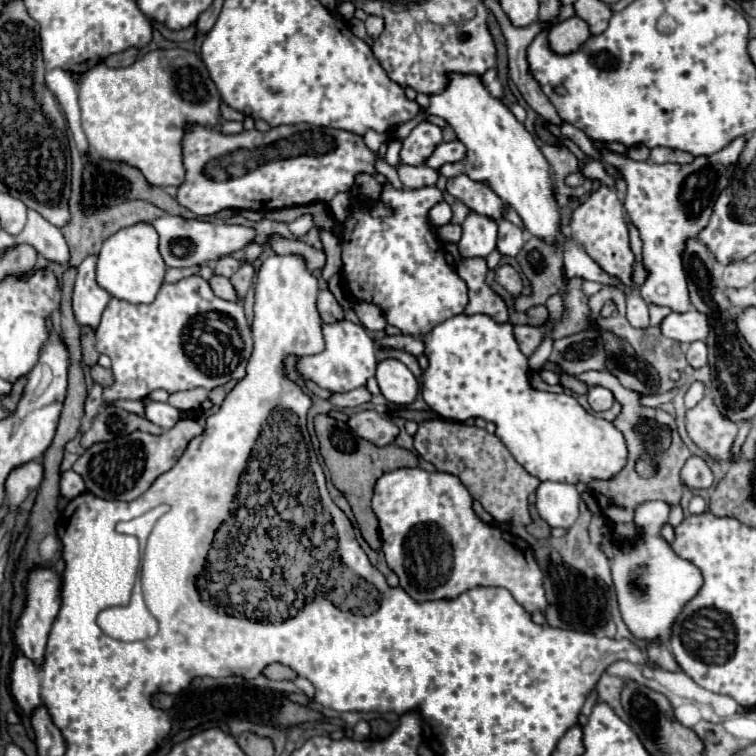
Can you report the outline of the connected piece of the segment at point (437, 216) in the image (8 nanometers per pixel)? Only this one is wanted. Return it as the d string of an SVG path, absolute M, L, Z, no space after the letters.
M441 201L441 203L435 203L433 207L431 207L431 211L429 211L429 221L431 221L431 225L435 225L435 227L439 227L439 225L445 225L445 223L449 223L451 221L451 207L445 203L445 201Z

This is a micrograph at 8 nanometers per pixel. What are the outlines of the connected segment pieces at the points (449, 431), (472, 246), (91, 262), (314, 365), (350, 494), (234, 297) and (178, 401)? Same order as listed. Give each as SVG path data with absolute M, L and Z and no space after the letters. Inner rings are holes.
M433 419L419 425L413 437L417 453L435 465L437 471L451 473L461 479L473 499L477 499L487 513L499 523L509 523L515 527L525 527L531 523L527 497L541 483L537 477L529 475L501 443L501 439L485 429L467 423L455 423L445 419Z
M469 213L463 223L463 237L457 243L463 259L489 257L495 251L497 241L497 223L483 215Z
M89 255L83 259L83 263L77 267L77 279L75 279L75 291L73 291L73 311L79 325L91 325L97 327L101 313L111 299L111 295L99 287L95 279L95 263L97 255Z
M343 319L333 325L323 325L323 337L325 337L323 353L299 359L301 375L305 379L315 381L319 387L333 391L333 393L347 393L357 387L363 387L367 383L367 379L375 373L375 367L377 367L375 343L367 335L365 327Z
M317 415L315 417L315 433L317 433L319 443L321 443L321 455L323 455L327 467L331 471L331 481L347 497L347 501L353 509L355 521L359 523L363 539L369 543L369 547L373 551L381 551L379 525L377 525L375 513L371 509L371 497L373 497L375 483L385 471L395 471L401 467L417 467L419 465L417 455L407 451L407 449L401 449L397 445L375 447L373 443L353 435L343 421L331 419L329 415Z
M215 275L211 281L209 281L213 293L225 301L241 301L235 287L231 285L231 281L227 277L221 277L221 275Z
M189 389L189 391L177 391L169 395L169 405L177 407L179 411L189 411L189 409L197 409L201 407L201 403L207 399L207 389Z

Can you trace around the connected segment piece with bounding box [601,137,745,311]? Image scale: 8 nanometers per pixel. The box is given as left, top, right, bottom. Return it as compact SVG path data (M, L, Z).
M737 137L711 157L695 157L695 161L687 165L637 163L627 155L601 151L603 161L615 165L627 181L625 209L643 239L643 267L647 269L647 279L639 293L647 303L671 307L673 311L689 309L687 279L681 263L683 243L707 227L715 199L729 185L729 173L733 171L743 149L745 137Z

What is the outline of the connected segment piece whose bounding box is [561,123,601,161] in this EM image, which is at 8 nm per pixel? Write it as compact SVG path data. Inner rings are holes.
M563 123L561 125L561 133L565 135L565 137L569 137L583 153L587 153L587 155L591 155L591 157L595 157L597 161L601 161L601 155L593 149L593 143L591 143L591 139L583 133L583 131L579 131L577 127L571 127L569 123Z

